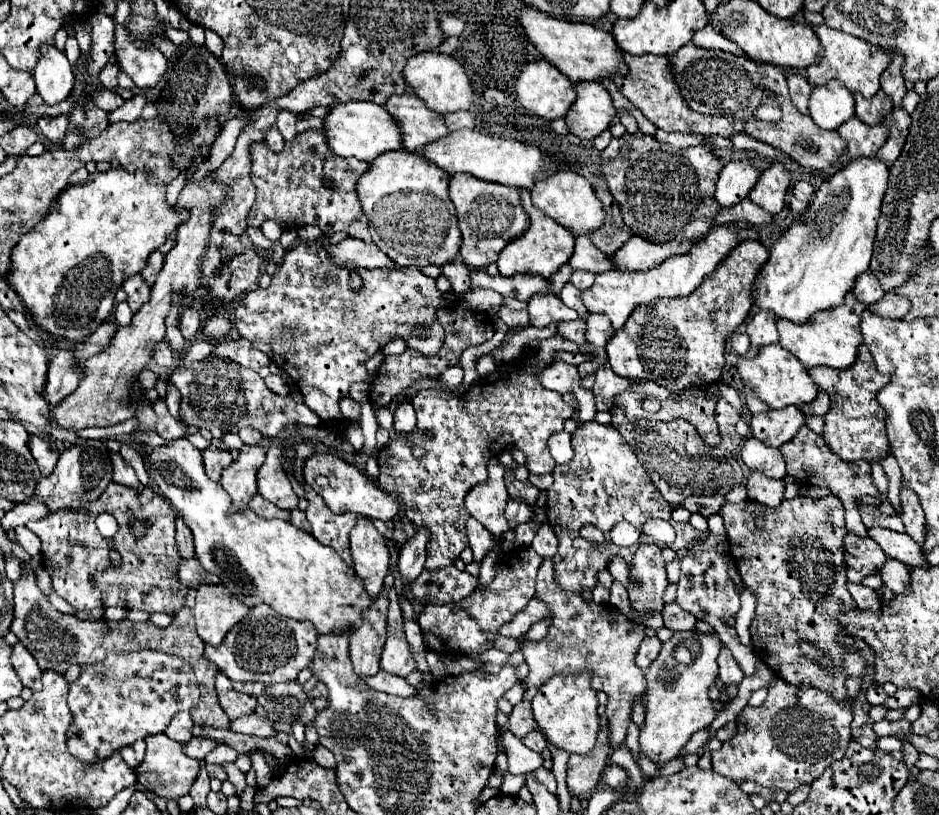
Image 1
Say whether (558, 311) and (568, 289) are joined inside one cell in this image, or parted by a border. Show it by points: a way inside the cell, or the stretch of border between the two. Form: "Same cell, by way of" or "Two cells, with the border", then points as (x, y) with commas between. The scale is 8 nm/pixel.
Two cells, with the border (559, 295), (562, 302), (568, 308), (578, 312), (578, 317)

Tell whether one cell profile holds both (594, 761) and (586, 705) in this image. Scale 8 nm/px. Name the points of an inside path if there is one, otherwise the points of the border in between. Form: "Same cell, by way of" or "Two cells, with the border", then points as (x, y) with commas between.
Two cells, with the border (570, 755), (588, 754), (591, 750), (593, 750), (596, 744)

